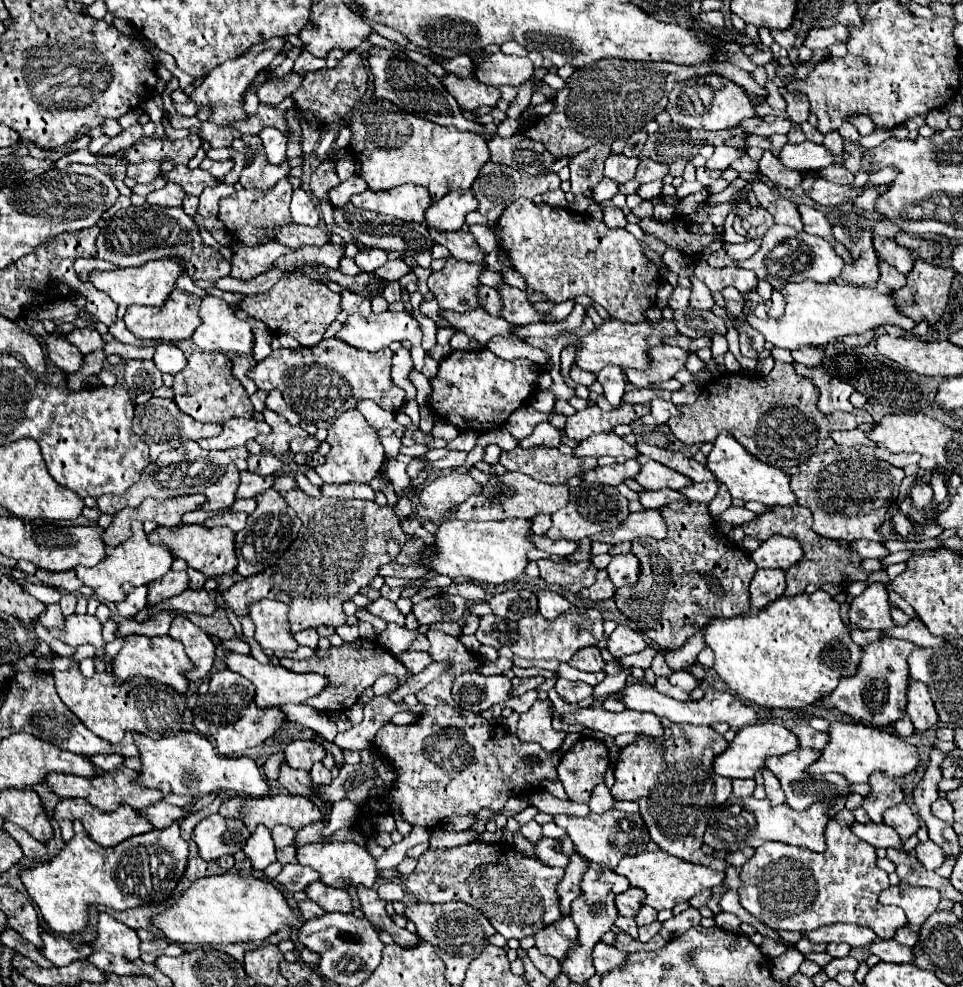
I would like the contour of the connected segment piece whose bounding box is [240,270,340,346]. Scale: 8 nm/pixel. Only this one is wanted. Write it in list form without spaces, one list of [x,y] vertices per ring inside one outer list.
[[[290,270],[272,290],[264,294],[246,294],[240,302],[240,308],[248,316],[262,320],[274,334],[288,334],[296,338],[300,346],[312,346],[322,340],[326,326],[336,320],[340,312],[340,294],[332,292],[320,282],[314,282],[300,270]]]

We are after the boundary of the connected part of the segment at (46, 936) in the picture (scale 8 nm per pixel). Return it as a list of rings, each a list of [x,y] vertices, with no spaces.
[[[42,932],[40,938],[44,940],[40,954],[48,958],[54,966],[64,966],[64,964],[70,964],[72,960],[86,959],[92,954],[92,948],[88,944],[70,940],[68,936],[62,936],[62,934]]]

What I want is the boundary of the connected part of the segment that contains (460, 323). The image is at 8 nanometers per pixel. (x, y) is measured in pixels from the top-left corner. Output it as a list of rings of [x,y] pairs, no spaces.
[[[482,308],[470,310],[470,312],[452,312],[452,310],[440,310],[440,318],[450,322],[452,326],[460,328],[464,334],[476,338],[482,346],[498,334],[510,334],[512,324],[506,320],[500,320],[500,316],[492,316]]]

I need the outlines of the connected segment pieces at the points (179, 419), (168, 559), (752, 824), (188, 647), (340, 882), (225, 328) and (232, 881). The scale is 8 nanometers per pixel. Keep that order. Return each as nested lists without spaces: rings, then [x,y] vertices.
[[[150,398],[146,404],[136,406],[134,414],[134,432],[144,440],[150,448],[150,462],[154,462],[162,452],[168,452],[172,448],[178,448],[182,442],[188,440],[200,440],[200,438],[212,438],[220,434],[220,424],[200,424],[194,422],[188,414],[180,412],[172,400],[166,398]]]
[[[134,520],[132,522],[132,536],[126,542],[122,542],[120,546],[108,550],[106,558],[100,564],[96,564],[94,568],[76,566],[74,570],[80,576],[80,580],[94,590],[94,594],[98,596],[100,602],[120,602],[124,598],[124,590],[122,590],[124,584],[130,584],[130,586],[150,584],[152,580],[162,578],[170,570],[172,560],[174,558],[166,552],[166,548],[148,544],[148,538],[142,530],[142,522]]]
[[[730,796],[716,812],[712,812],[706,832],[704,832],[704,844],[712,846],[716,852],[736,852],[744,846],[758,848],[766,840],[776,840],[792,846],[802,846],[812,852],[824,852],[826,842],[824,842],[824,828],[828,822],[826,816],[828,804],[812,804],[812,808],[806,810],[794,810],[788,804],[780,806],[770,806],[768,800],[758,800],[754,796],[748,798],[736,798]]]
[[[176,616],[172,620],[172,626],[170,626],[168,634],[174,640],[184,644],[184,650],[186,650],[190,662],[194,664],[194,670],[190,670],[186,674],[186,678],[190,682],[206,678],[206,674],[210,672],[210,668],[214,664],[216,644],[212,642],[212,638],[202,628],[198,628],[188,618],[182,618],[182,616]]]
[[[324,842],[324,844],[300,846],[296,848],[296,858],[298,858],[298,864],[310,866],[312,870],[316,870],[320,874],[320,880],[332,888],[348,888],[358,884],[372,888],[378,876],[376,860],[368,854],[364,846],[358,846],[354,842]]]
[[[204,296],[200,304],[202,324],[196,328],[192,342],[200,350],[224,354],[250,354],[254,334],[246,320],[240,320],[234,310],[220,298]]]
[[[226,872],[216,876],[204,876],[190,884],[172,906],[152,918],[152,926],[164,932],[166,938],[178,944],[232,944],[248,940],[264,940],[278,932],[282,926],[290,926],[296,920],[296,912],[286,904],[280,890],[252,874]]]

